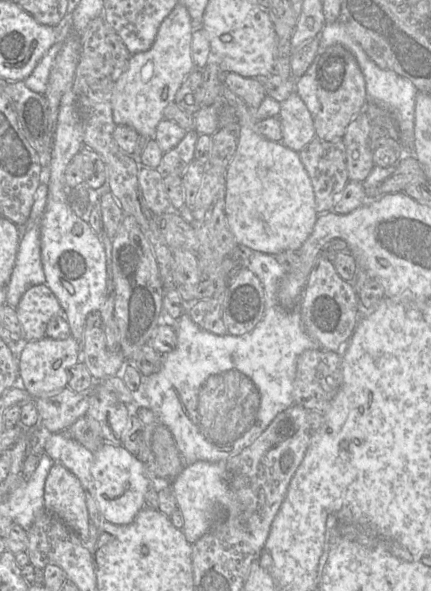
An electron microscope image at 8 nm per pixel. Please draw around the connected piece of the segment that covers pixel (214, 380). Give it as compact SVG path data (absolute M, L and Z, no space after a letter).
M249 250L246 252L245 266L259 278L264 289L264 314L255 328L241 336L219 336L201 329L184 312L174 326L176 347L162 355L161 367L157 372L147 377L141 375L147 405L172 433L185 465L197 461L226 463L252 444L280 412L294 404L293 382L297 358L305 350L319 348L304 330L300 307L287 311L278 302L279 282L286 272L275 255Z

